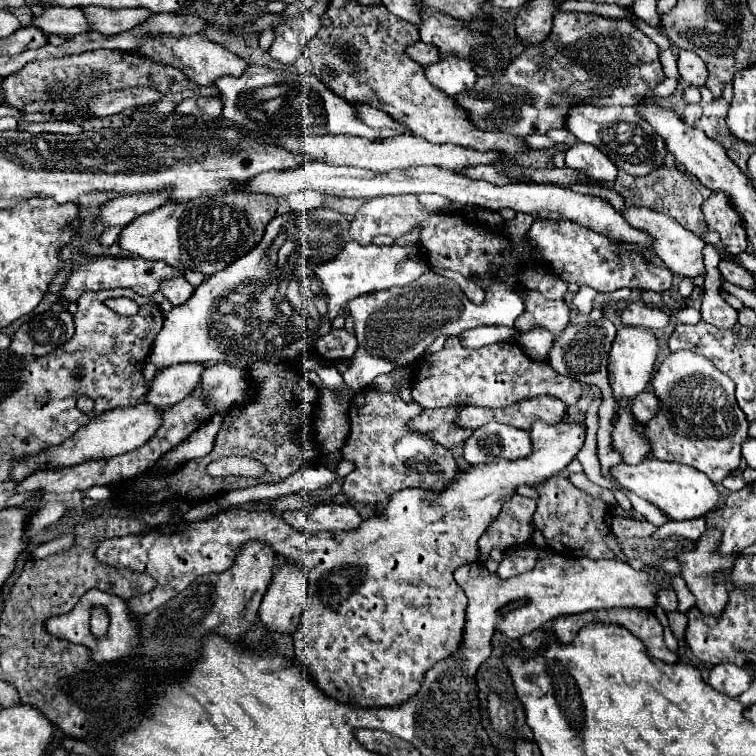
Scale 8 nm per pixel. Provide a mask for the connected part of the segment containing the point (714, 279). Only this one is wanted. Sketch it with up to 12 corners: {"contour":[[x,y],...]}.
{"contour":[[704,246],[706,290],[702,320],[716,328],[730,328],[738,312],[720,296],[718,250]]}

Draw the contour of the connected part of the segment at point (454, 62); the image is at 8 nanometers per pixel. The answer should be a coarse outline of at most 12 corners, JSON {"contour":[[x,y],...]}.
{"contour":[[464,58],[424,66],[426,78],[448,96],[474,86],[476,72]]}

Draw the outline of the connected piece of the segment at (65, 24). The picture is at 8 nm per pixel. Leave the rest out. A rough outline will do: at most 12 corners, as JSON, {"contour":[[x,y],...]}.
{"contour":[[44,8],[32,24],[46,34],[88,32],[80,8]]}

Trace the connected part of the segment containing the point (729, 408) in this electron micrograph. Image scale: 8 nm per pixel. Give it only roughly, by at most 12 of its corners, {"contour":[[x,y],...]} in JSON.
{"contour":[[692,350],[660,364],[654,458],[720,484],[748,420],[736,384]]}

